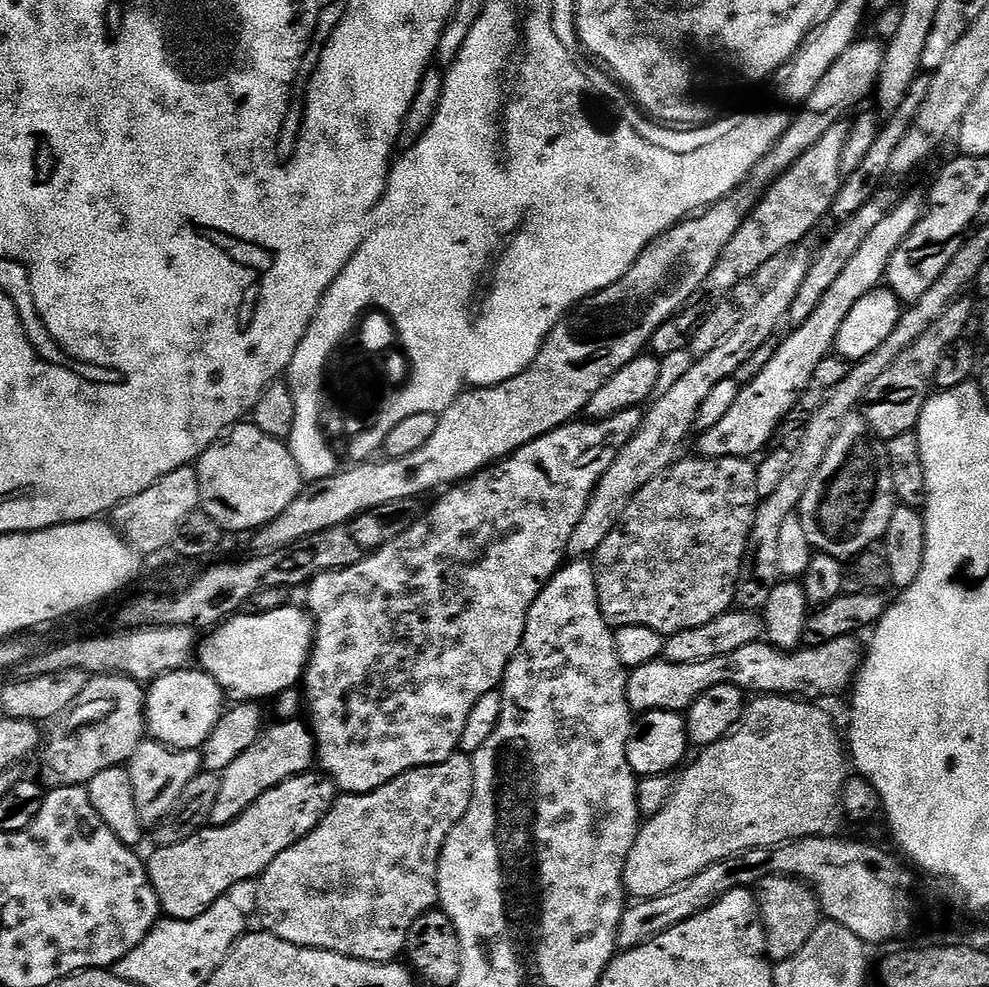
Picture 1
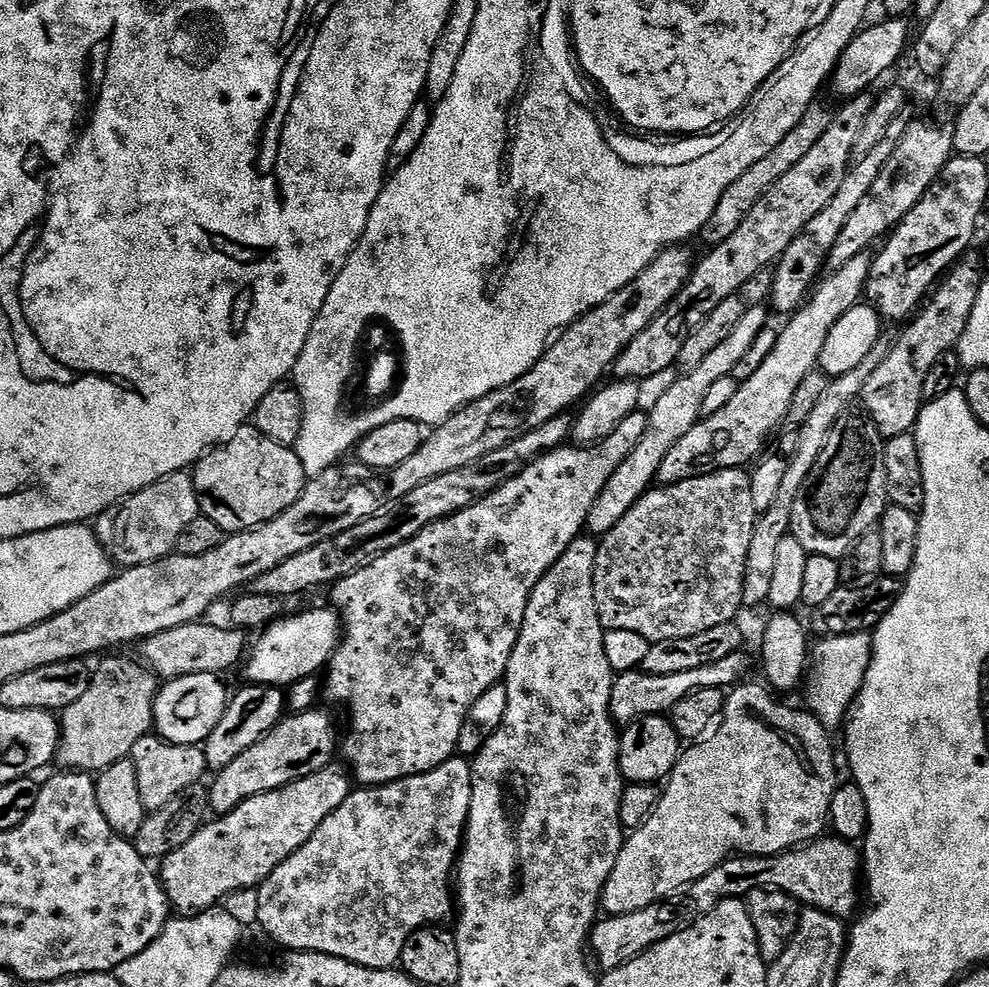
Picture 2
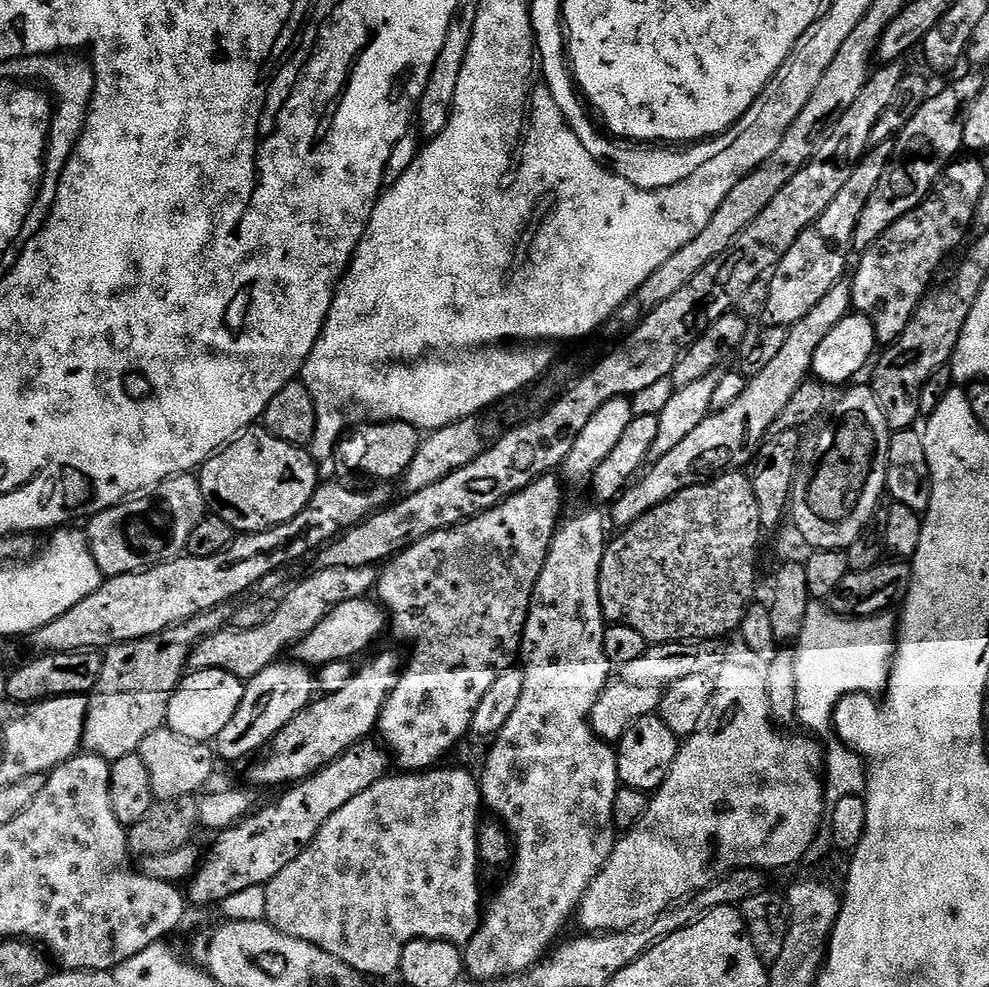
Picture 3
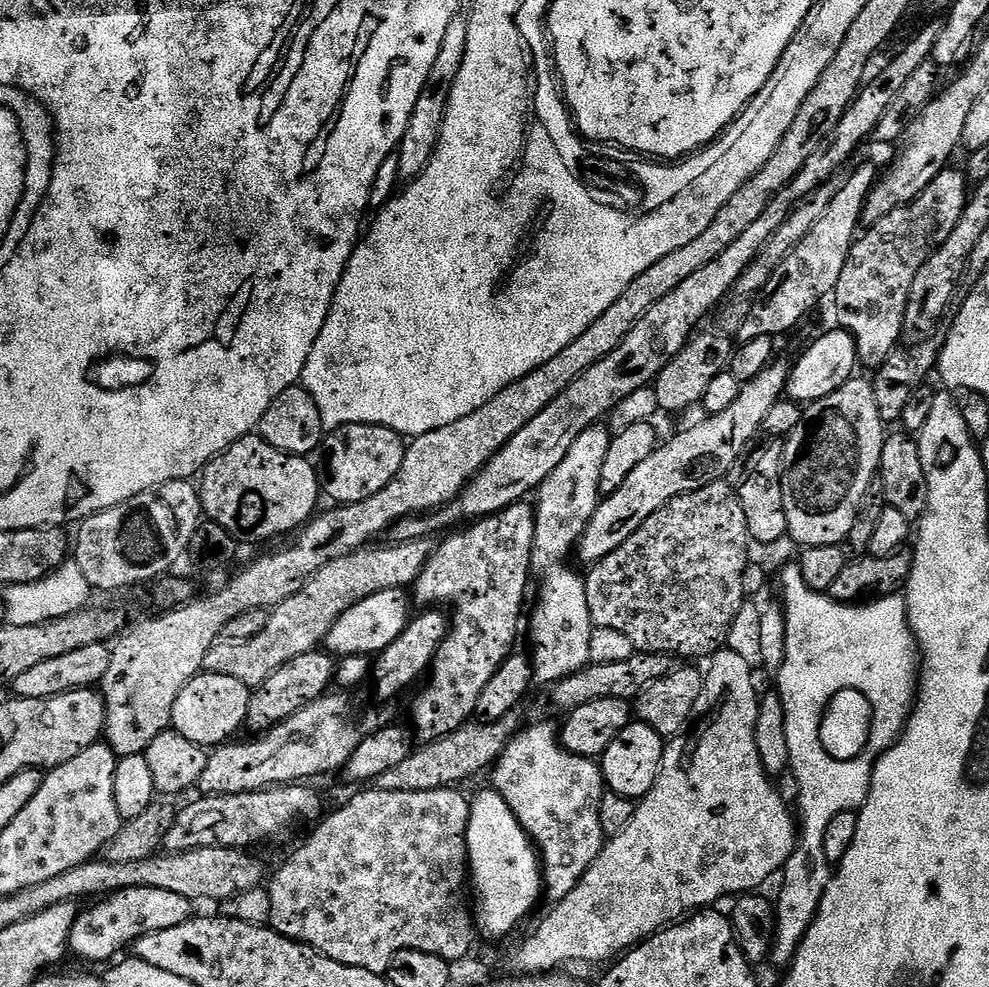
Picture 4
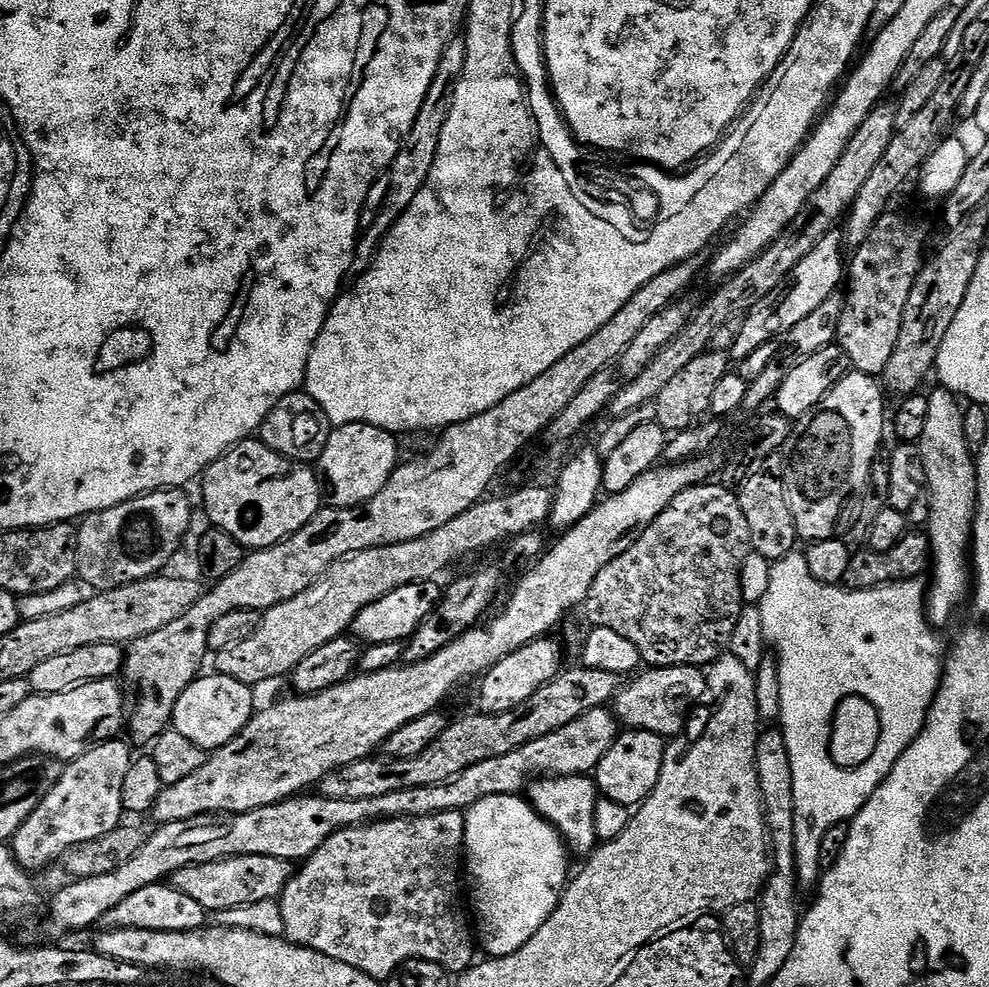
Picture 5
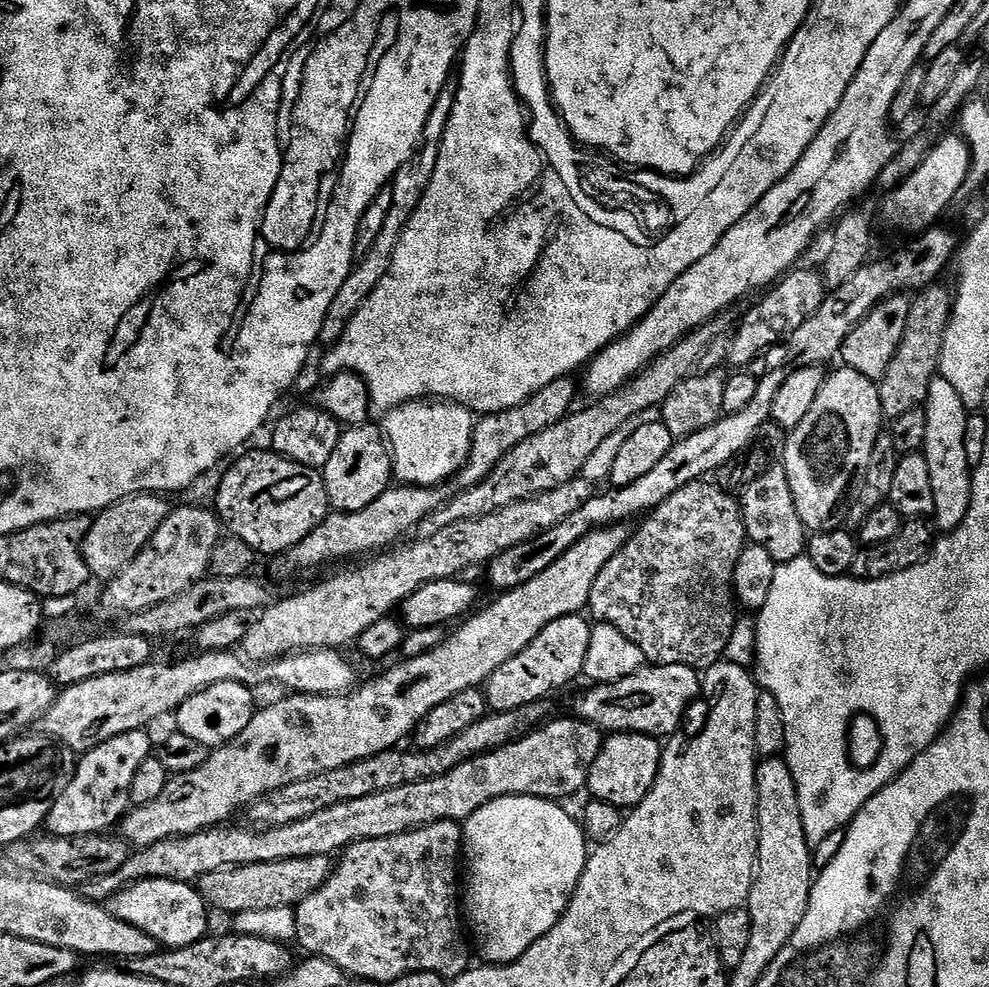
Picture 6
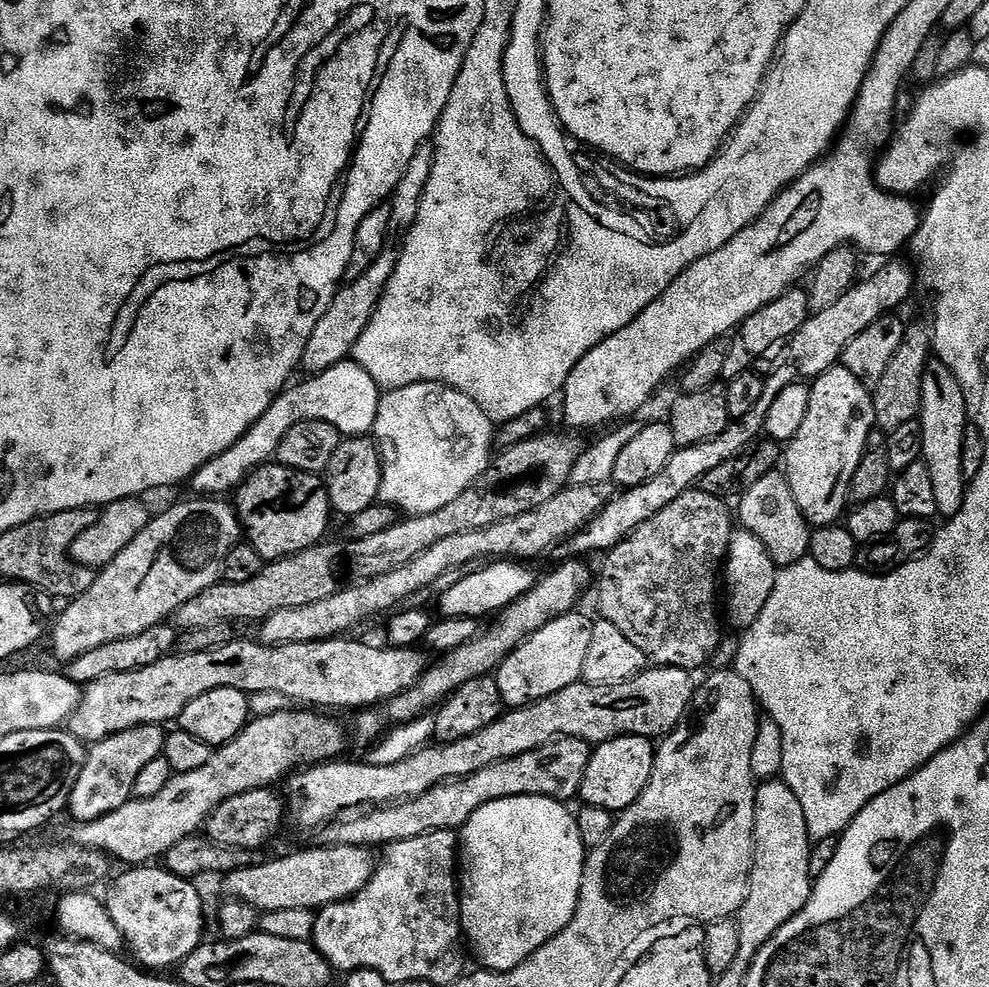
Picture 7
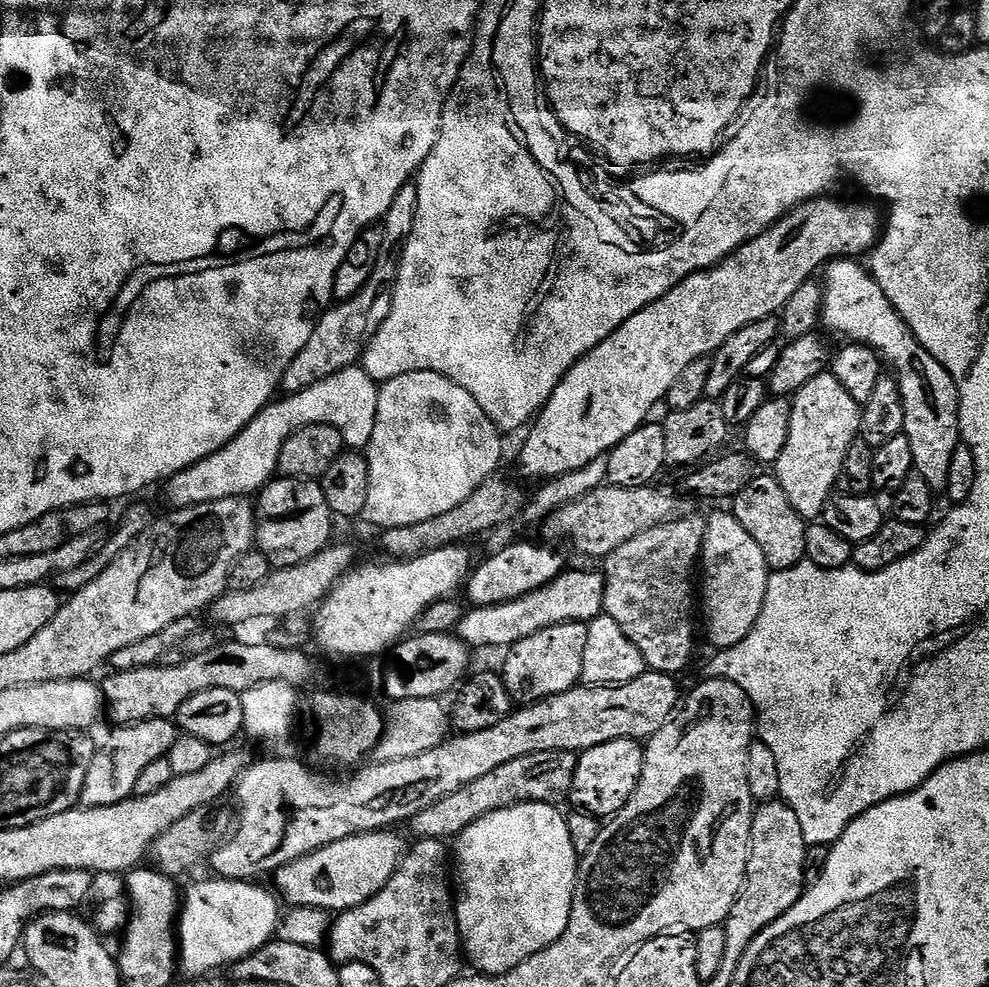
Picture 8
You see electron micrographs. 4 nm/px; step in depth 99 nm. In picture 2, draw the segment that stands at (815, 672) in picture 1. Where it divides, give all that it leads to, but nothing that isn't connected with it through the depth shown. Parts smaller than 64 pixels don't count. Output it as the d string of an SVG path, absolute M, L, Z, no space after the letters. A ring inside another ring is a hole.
M737 654L730 658L722 658L719 662L710 662L710 666L702 666L698 670L682 670L682 674L645 674L640 670L621 672L612 681L612 718L617 725L627 726L644 716L659 716L671 713L672 708L678 706L678 702L682 702L682 698L686 698L703 688L731 689L737 683L736 675L744 668L742 657L743 655Z

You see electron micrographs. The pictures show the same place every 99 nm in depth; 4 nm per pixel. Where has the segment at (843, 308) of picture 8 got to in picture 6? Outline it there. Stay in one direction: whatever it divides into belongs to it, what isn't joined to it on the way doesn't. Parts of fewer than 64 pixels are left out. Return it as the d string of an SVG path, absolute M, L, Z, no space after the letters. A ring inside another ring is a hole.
M941 376L933 377L924 403L927 414L926 438L922 449L930 467L930 480L934 489L935 527L941 533L952 532L966 518L968 505L972 502L972 475L966 458L965 434L969 413L966 402L953 384Z

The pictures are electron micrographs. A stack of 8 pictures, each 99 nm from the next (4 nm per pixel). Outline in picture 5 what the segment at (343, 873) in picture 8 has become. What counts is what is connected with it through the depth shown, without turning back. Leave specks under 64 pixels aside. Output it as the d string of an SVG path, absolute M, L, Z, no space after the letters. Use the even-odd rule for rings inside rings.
M231 856L205 864L186 866L170 877L171 887L194 898L205 913L250 906L251 903L275 900L292 879L294 868L289 861L269 856Z

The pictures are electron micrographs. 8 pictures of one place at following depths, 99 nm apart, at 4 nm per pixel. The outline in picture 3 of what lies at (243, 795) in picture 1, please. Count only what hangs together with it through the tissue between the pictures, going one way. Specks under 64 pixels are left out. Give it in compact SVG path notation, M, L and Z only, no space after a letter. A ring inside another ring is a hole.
M380 652L373 660L366 661L361 668L357 667L352 680L342 690L313 699L307 708L303 708L273 738L259 757L261 760L249 770L247 783L256 790L280 790L285 786L299 784L302 780L310 779L330 762L334 762L361 740L369 739L377 731L382 706L392 692L392 687L396 685L401 671L402 660L392 652Z

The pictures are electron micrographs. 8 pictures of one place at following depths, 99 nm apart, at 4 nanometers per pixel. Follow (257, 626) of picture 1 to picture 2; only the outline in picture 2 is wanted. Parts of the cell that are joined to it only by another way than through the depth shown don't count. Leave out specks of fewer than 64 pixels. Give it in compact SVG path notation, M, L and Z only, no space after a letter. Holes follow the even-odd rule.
M331 607L312 608L297 616L277 618L267 625L260 641L247 653L243 665L248 684L271 684L274 688L284 688L298 683L317 673L331 660L340 644L342 625L339 612ZM253 651L253 652L252 652ZM248 664L248 665L247 665Z

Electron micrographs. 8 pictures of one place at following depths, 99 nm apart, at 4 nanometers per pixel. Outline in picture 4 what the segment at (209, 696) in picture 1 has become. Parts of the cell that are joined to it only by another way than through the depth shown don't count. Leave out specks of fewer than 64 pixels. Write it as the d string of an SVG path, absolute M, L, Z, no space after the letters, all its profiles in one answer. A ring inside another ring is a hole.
M204 672L194 677L178 694L178 702L174 702L172 728L182 738L190 738L190 742L211 749L231 741L239 728L245 727L244 719L250 706L252 692L238 678L226 678L222 674Z

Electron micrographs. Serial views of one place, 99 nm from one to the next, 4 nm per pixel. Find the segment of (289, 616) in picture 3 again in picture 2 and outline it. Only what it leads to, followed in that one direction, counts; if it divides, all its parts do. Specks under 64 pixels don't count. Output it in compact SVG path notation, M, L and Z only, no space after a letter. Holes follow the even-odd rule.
M208 622L174 626L174 630L162 630L162 634L148 636L139 641L139 659L164 682L186 678L190 674L225 674L245 659L248 640L236 628L204 623Z

